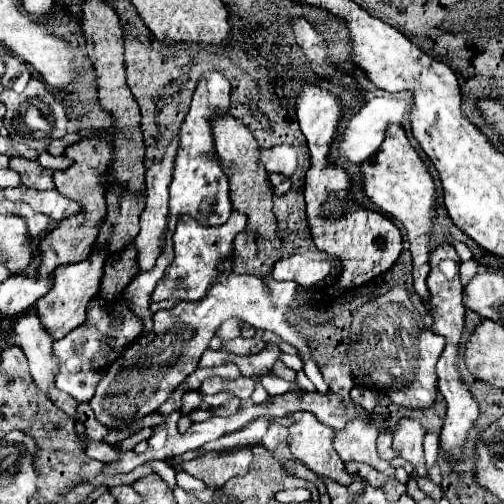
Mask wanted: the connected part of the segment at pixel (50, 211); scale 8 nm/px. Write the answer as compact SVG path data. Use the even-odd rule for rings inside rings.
M16 186L16 188L4 188L4 196L8 200L14 200L14 202L26 202L36 212L46 214L48 218L52 218L56 222L80 212L80 206L76 202L64 198L58 190L40 192L40 190L34 190L34 188Z

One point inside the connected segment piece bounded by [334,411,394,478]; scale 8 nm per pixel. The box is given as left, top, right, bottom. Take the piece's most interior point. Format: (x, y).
(357, 441)

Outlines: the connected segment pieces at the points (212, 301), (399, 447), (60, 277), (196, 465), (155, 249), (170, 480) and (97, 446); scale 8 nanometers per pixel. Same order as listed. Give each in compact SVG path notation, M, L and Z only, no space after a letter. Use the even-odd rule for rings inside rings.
M230 274L228 282L214 284L208 294L198 302L180 302L170 310L160 310L154 314L154 328L144 332L134 340L122 356L110 366L104 380L98 384L90 406L96 414L96 420L108 430L120 430L126 424L134 424L144 416L156 412L168 396L178 388L178 384L196 370L202 352L208 348L208 342L214 338L216 328L228 318L240 318L256 330L276 332L282 340L298 348L300 358L304 360L303 371L314 382L318 392L328 392L328 386L320 376L320 371L311 358L311 351L304 338L296 334L294 326L288 324L288 312L294 300L298 284L296 282L276 282L274 278L258 276L238 276Z
M402 418L396 432L394 432L394 452L408 460L418 476L426 474L424 468L424 450L422 450L422 440L424 440L424 428L420 426L418 420Z
M100 250L100 252L94 252L92 256L88 256L82 262L64 264L64 266L60 266L60 268L54 270L54 288L44 298L40 298L36 302L36 314L38 314L44 330L48 332L48 336L52 340L64 338L80 322L86 320L86 306L88 306L90 298L100 288L100 280L104 276L104 264L106 264L106 260L108 260L108 250Z
M242 446L228 452L210 452L194 460L180 462L178 466L194 478L200 478L210 490L220 490L224 482L232 476L244 476L248 472L250 462L252 450Z
M178 138L168 146L168 152L166 152L164 160L154 162L146 170L146 208L144 208L142 216L140 216L140 234L134 240L134 244L138 248L138 256L140 256L140 270L154 268L154 262L156 262L156 258L160 254L160 238L162 238L162 234L166 230L166 220L168 220L168 184L172 180L176 150L178 150Z
M154 460L154 462L148 462L158 474L160 474L160 478L170 486L170 490L174 490L176 488L176 480L174 480L174 470L166 464L166 462L160 462L160 460Z
M84 438L86 442L86 454L94 460L100 460L100 462L112 462L112 460L118 460L118 454L112 450L112 446L104 444L104 442L90 442L88 438Z

